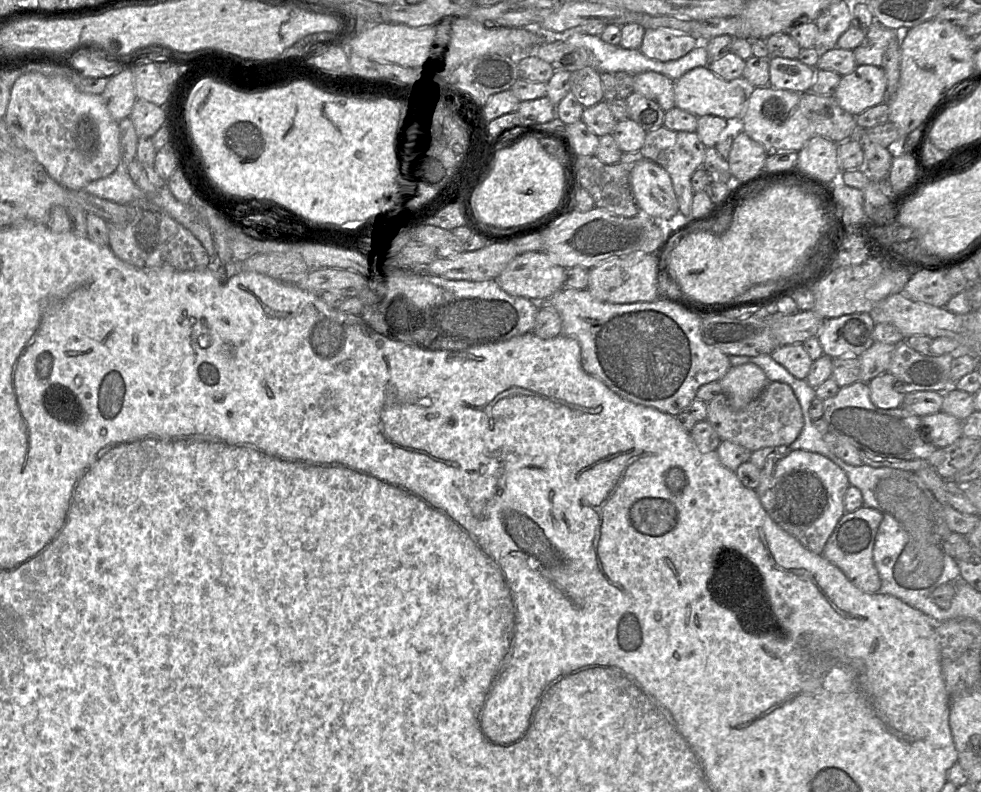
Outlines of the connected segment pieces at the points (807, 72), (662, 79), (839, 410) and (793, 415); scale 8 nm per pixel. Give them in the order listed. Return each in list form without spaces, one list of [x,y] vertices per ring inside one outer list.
[[[769,57],[769,86],[778,90],[805,93],[811,90],[817,68],[797,58]]]
[[[657,72],[636,74],[634,92],[655,101],[665,112],[676,107],[674,81]]]
[[[859,381],[841,387],[835,396],[823,400],[823,407],[829,432],[853,446],[865,465],[910,472],[930,467],[929,459],[938,448],[922,439],[921,417],[903,407],[878,408],[871,401],[868,383]]]
[[[771,381],[757,398],[740,410],[730,405],[724,393],[719,393],[707,402],[706,420],[716,430],[721,441],[731,441],[750,451],[771,446],[789,446],[799,436],[804,425],[801,405],[792,387],[779,381]]]

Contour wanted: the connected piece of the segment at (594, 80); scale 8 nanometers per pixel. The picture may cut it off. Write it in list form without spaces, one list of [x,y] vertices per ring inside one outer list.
[[[593,67],[571,72],[570,91],[584,107],[592,107],[604,100],[601,73]]]

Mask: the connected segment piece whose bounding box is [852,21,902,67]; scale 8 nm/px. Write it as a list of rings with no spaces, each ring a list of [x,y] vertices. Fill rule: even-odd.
[[[874,21],[866,30],[862,43],[852,50],[857,65],[882,67],[889,44],[894,40],[901,40],[901,33]]]

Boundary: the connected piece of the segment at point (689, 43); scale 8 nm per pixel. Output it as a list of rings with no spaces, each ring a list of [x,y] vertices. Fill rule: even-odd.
[[[646,29],[639,49],[648,58],[667,62],[685,56],[701,43],[695,36],[676,32]]]

